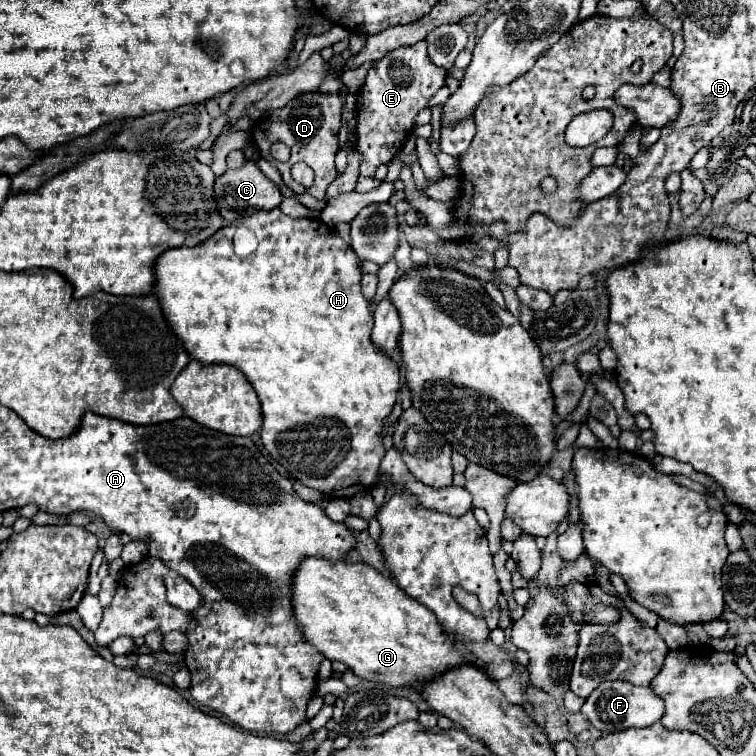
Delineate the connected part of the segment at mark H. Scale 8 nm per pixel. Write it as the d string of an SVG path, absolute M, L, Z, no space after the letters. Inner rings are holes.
M281 209L273 211L259 211L243 221L243 225L255 233L259 245L257 249L241 257L235 253L235 231L239 225L227 225L223 227L211 241L205 241L197 247L177 247L165 251L155 265L155 293L159 297L159 303L163 307L163 313L171 325L171 329L177 333L177 337L183 341L187 353L191 359L197 359L201 363L227 363L237 367L245 373L245 377L251 381L253 389L257 391L263 407L263 427L261 427L261 441L265 449L273 455L275 461L279 461L293 479L301 481L305 487L317 489L323 495L331 499L351 499L353 495L361 491L369 491L379 477L379 463L385 455L385 447L381 441L381 431L385 425L385 419L393 411L393 405L397 401L399 391L399 365L385 355L379 347L371 341L371 329L373 329L373 315L369 309L369 301L361 293L361 269L357 267L355 251L337 235L335 229L327 227L319 219L291 219Z

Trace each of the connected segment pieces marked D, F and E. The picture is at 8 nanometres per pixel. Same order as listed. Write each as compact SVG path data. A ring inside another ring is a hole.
M305 93L297 99L293 99L287 107L273 111L261 125L263 131L255 131L253 141L263 153L267 161L271 161L271 145L275 141L285 143L291 149L291 159L287 165L275 165L283 177L283 183L291 187L295 193L311 193L317 199L325 197L325 189L331 185L331 181L337 177L335 171L335 153L339 151L337 135L341 129L341 99L333 93ZM299 161L305 161L315 171L315 185L311 189L305 189L303 185L295 183L291 177L291 167Z
M605 681L601 683L583 703L581 711L591 721L591 725L599 731L615 733L629 727L649 727L663 717L663 699L655 695L649 687L635 687L627 681Z
M425 41L393 49L373 63L357 95L357 151L363 155L363 177L375 177L377 167L387 165L401 151L413 129L415 115L425 109L429 97L445 85L445 75L445 69L439 69L429 61Z

